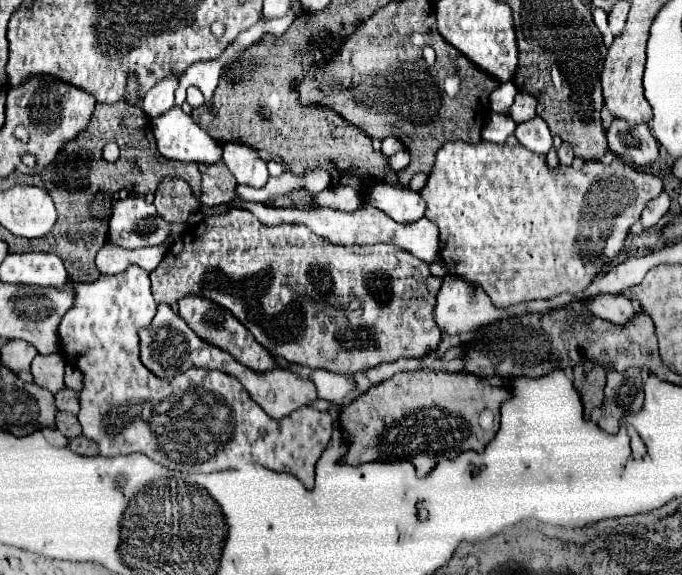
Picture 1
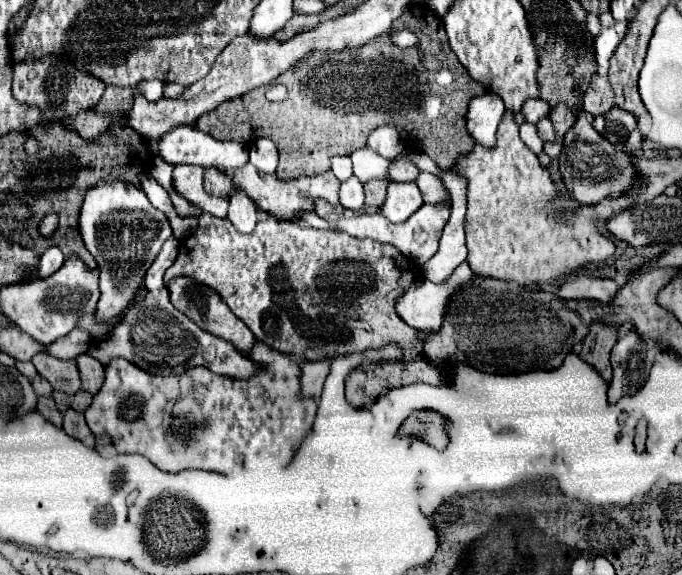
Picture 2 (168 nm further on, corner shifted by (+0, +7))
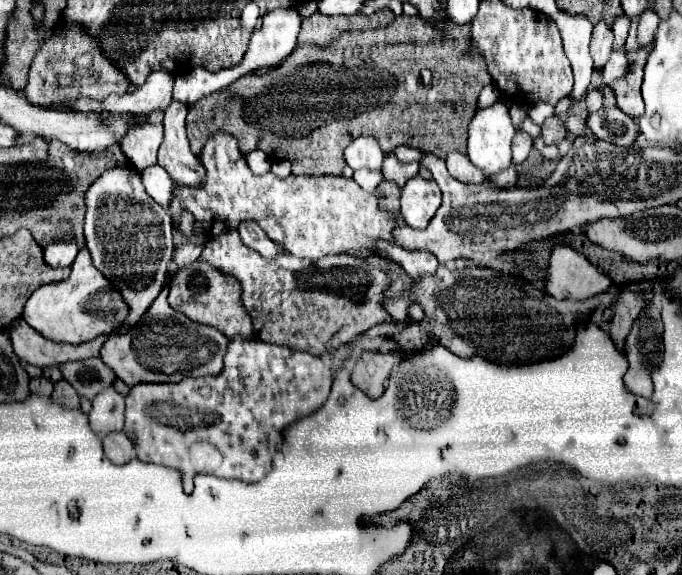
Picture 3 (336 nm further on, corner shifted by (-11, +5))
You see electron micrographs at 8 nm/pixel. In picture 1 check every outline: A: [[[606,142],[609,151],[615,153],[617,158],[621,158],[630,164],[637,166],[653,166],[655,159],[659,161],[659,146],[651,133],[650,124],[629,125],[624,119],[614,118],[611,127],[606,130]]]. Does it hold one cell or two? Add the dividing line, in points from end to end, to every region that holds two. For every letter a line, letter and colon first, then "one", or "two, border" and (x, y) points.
A: one

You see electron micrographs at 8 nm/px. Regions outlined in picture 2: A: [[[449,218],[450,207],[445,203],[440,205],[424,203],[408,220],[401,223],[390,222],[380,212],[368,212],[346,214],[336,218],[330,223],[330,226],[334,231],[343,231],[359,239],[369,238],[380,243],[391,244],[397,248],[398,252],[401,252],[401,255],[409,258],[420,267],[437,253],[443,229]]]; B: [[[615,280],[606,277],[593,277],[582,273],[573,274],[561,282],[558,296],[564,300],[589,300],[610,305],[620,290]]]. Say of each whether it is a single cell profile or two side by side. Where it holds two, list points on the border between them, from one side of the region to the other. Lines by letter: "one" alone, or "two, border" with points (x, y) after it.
A: one
B: one

